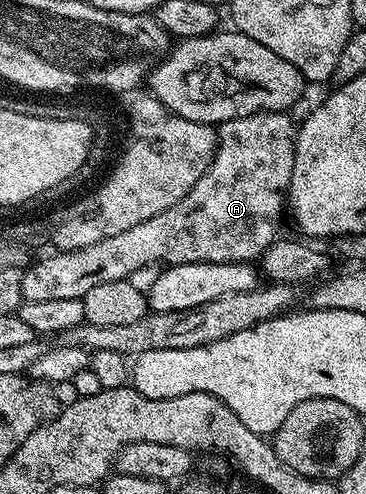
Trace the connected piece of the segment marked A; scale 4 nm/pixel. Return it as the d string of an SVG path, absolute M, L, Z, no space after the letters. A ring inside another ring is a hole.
M255 112L252 116L233 118L218 125L218 148L215 149L215 157L205 170L203 176L197 180L196 184L192 186L184 197L180 198L171 208L165 209L163 213L159 213L147 221L141 221L139 225L135 225L132 229L125 230L115 237L105 238L95 245L85 246L84 248L73 249L71 251L59 250L54 253L56 256L47 256L44 260L37 261L32 268L24 267L22 269L23 277L21 278L21 294L23 295L23 299L29 302L53 302L53 298L82 299L93 286L97 286L101 282L126 280L134 272L146 269L148 266L155 266L158 260L161 262L160 265L163 266L192 264L193 262L213 262L214 264L237 262L238 264L246 264L258 261L266 248L277 239L278 232L275 231L279 228L279 215L285 212L285 193L291 186L291 175L293 174L293 166L295 165L295 138L297 128L294 123L291 125L289 117L290 115L287 112Z

